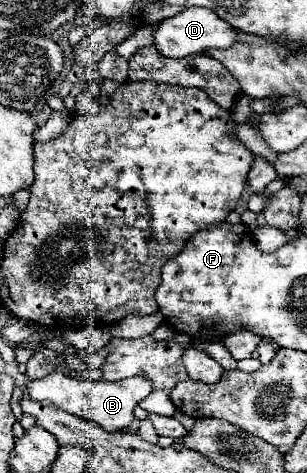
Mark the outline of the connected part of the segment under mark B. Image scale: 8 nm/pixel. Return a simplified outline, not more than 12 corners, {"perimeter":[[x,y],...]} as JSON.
{"perimeter":[[54,371],[26,385],[30,399],[128,429],[152,391],[140,375],[78,381]]}

